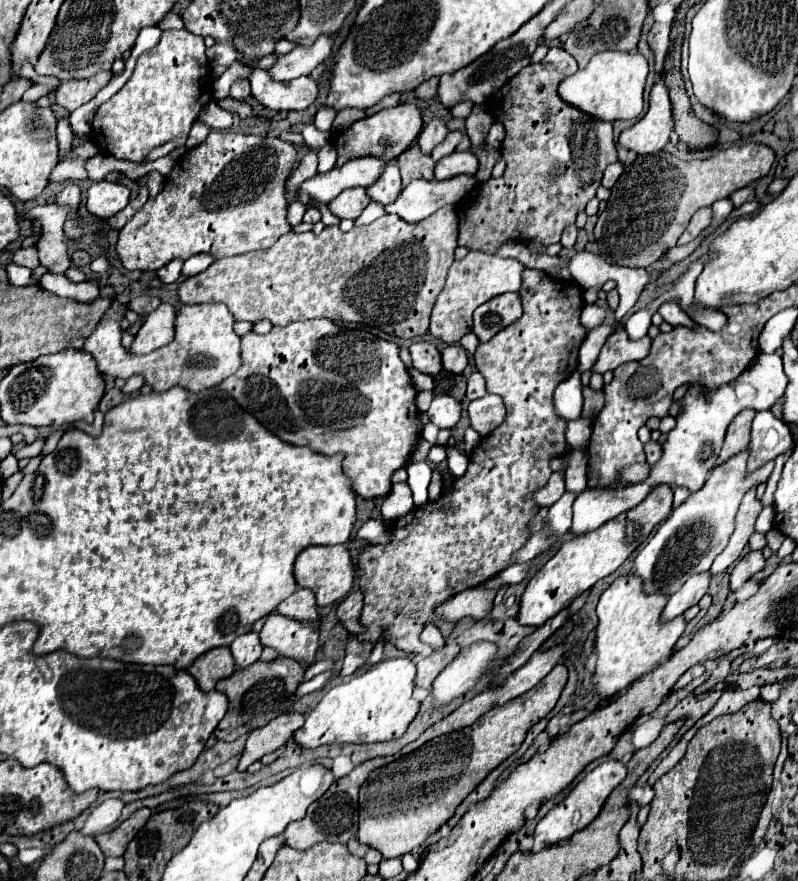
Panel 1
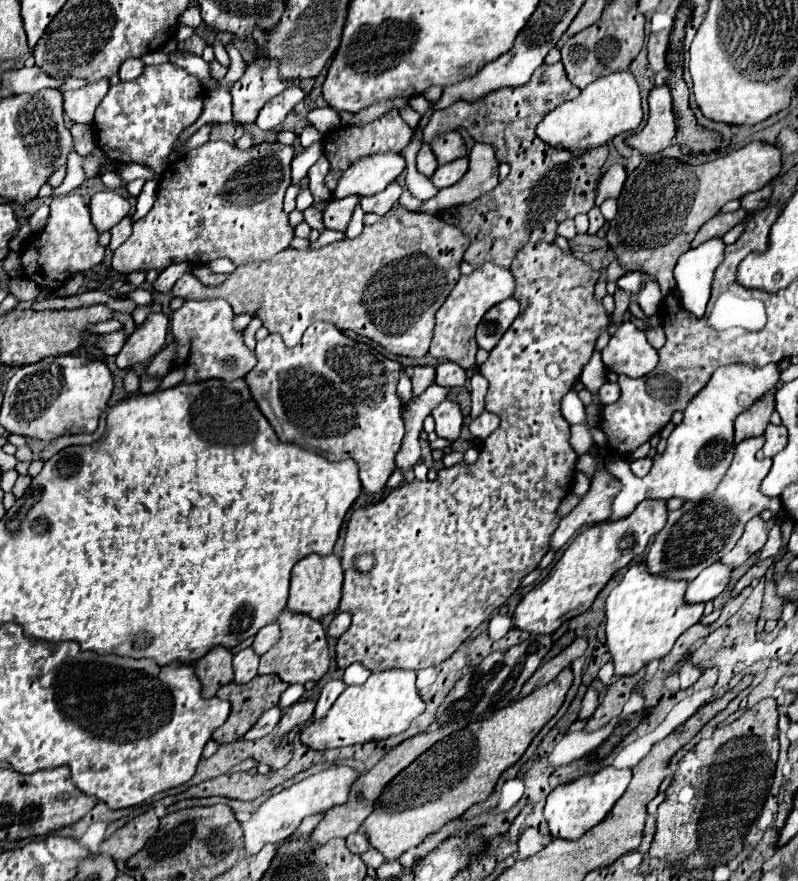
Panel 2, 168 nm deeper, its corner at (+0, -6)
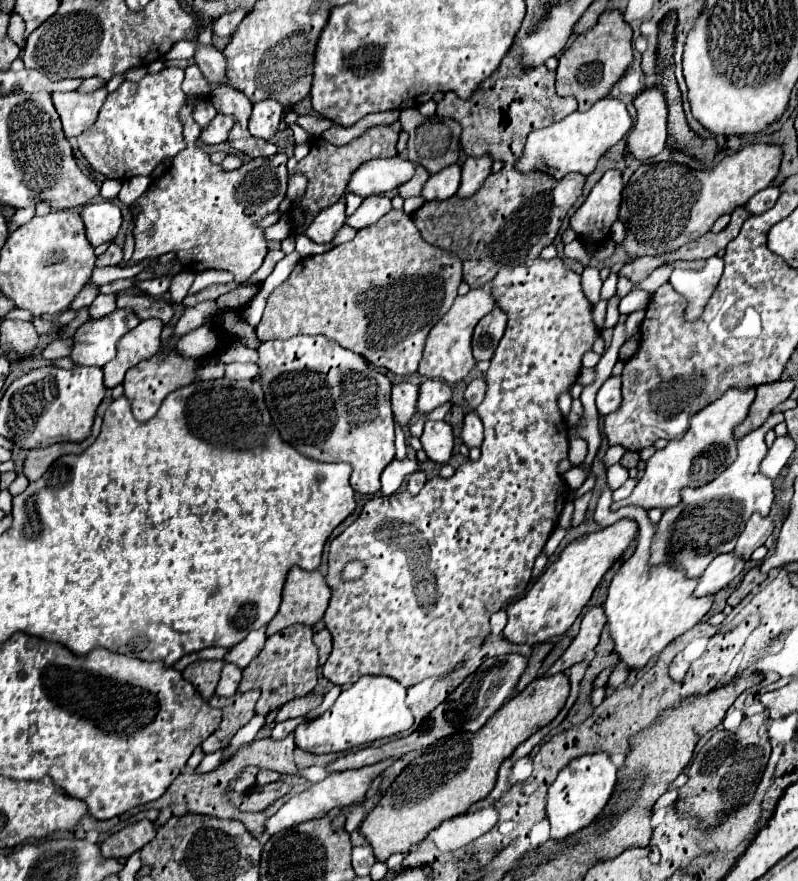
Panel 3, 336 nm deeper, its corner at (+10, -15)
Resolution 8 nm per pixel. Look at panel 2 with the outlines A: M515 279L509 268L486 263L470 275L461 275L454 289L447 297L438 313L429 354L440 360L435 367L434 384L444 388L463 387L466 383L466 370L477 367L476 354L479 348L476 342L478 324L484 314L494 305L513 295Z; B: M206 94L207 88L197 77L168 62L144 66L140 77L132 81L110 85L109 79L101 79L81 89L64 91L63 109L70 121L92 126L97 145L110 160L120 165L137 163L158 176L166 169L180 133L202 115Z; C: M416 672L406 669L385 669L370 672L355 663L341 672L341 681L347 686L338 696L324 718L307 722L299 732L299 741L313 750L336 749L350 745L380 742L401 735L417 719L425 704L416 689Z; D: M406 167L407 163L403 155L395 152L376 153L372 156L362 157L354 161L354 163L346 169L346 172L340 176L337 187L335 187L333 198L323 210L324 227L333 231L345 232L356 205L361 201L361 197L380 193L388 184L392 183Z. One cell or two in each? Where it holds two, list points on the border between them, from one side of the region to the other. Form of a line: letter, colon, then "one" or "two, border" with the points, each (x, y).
A: two, border (440, 361), (442, 359), (452, 360), (465, 370)
B: two, border (111, 85), (94, 111), (92, 125)
C: two, border (371, 672), (363, 683), (347, 686)
D: two, border (360, 197), (357, 194), (350, 194), (342, 198), (333, 198)

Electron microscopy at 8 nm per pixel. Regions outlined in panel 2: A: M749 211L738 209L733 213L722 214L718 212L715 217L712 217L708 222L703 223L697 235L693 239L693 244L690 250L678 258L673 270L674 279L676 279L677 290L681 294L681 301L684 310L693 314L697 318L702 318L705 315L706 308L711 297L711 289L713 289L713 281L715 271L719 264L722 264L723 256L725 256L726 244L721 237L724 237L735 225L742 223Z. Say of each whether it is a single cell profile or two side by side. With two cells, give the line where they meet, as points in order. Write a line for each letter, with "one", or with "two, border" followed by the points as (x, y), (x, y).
A: two, border (720, 238), (709, 238), (692, 247)

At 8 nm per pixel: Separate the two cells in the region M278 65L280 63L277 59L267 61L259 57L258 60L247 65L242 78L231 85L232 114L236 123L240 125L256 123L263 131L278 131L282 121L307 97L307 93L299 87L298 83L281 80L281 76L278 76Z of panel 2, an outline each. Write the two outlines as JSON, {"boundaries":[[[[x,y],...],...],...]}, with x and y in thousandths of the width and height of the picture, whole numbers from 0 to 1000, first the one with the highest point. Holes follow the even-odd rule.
{"boundaries":[[[[347,67],[323,68],[310,74],[303,89],[288,100],[292,136],[301,142],[320,140],[335,115],[367,98],[368,92],[352,91]]],[[[368,93],[367,98],[361,99],[331,118],[321,134],[321,142],[330,149],[348,149],[353,137],[367,127],[373,117],[381,115],[382,110],[385,110],[385,106],[375,99],[373,94]]]]}

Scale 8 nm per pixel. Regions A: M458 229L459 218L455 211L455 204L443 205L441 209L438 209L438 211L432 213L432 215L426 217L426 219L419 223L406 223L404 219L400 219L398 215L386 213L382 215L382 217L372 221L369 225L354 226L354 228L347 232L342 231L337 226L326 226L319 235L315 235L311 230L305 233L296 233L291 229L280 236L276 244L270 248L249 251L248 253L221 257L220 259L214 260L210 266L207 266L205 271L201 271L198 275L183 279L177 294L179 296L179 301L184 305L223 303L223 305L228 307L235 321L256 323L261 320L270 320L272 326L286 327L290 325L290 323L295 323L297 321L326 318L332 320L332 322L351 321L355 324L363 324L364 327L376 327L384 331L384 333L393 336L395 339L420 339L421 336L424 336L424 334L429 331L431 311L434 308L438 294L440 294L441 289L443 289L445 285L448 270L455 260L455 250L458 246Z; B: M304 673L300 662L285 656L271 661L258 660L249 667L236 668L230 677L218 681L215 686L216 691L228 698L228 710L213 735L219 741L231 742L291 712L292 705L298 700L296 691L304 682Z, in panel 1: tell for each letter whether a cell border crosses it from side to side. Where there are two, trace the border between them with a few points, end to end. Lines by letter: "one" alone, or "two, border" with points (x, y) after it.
A: one
B: one

